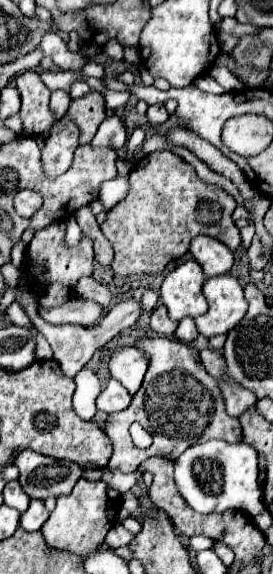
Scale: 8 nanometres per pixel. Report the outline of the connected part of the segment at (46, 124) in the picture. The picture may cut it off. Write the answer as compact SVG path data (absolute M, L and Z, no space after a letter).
M24 71L16 79L16 85L22 97L20 115L24 121L24 131L28 136L48 132L48 129L56 123L48 107L50 89L40 81L40 75L36 71Z

